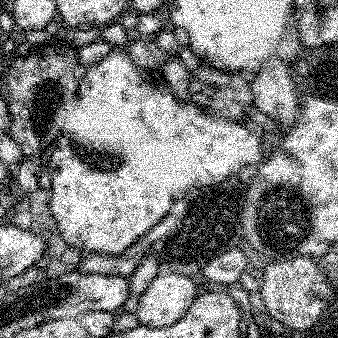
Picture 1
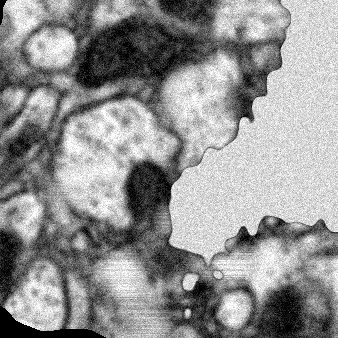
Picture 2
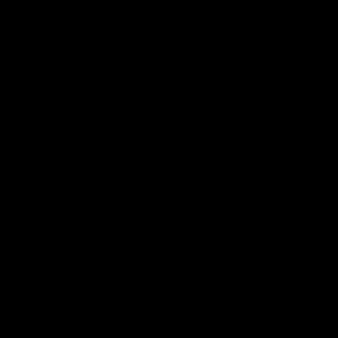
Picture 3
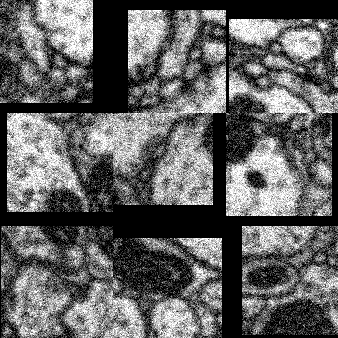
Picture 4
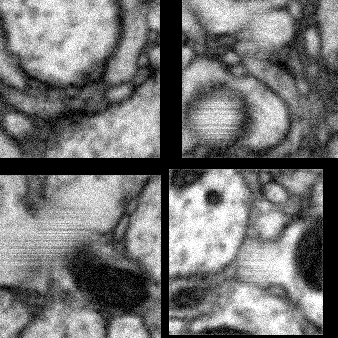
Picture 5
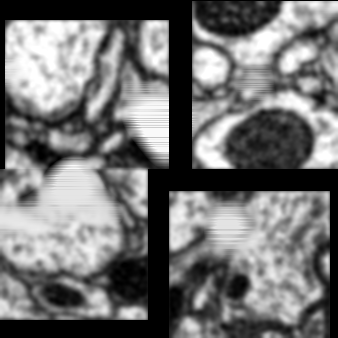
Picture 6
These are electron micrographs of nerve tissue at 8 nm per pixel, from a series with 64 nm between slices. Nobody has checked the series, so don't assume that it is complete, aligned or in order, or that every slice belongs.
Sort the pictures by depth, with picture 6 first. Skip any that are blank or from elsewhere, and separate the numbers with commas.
6, 5, 4, 2, 1

